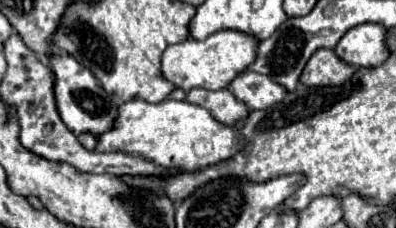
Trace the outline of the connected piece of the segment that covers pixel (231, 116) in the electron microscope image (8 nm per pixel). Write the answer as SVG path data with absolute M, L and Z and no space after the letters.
M191 89L187 93L187 101L207 107L217 121L227 125L237 125L247 119L249 109L243 101L235 99L235 95L229 89L209 91L209 89Z

